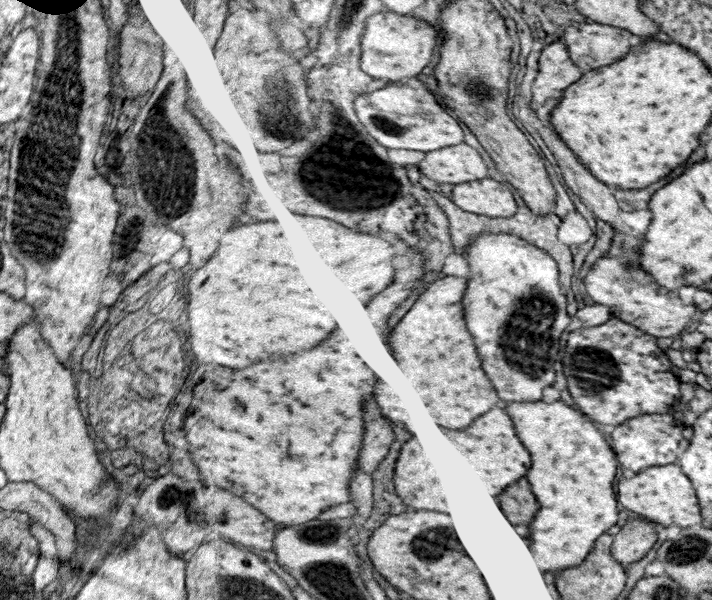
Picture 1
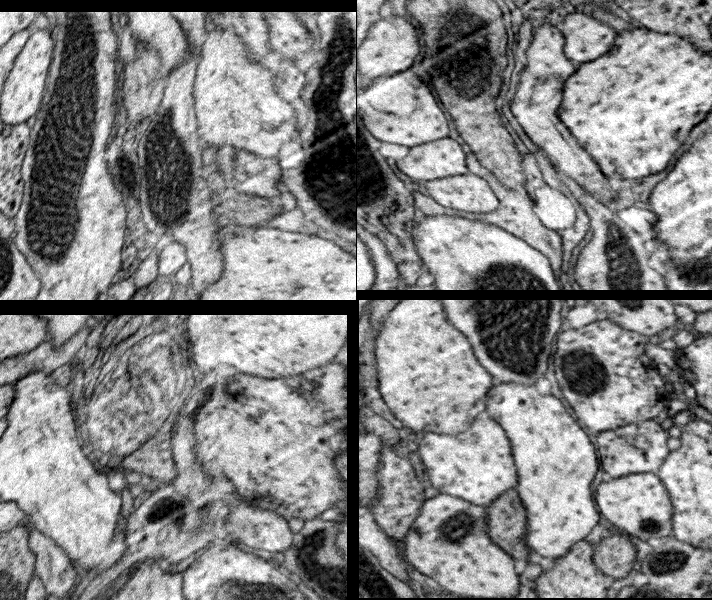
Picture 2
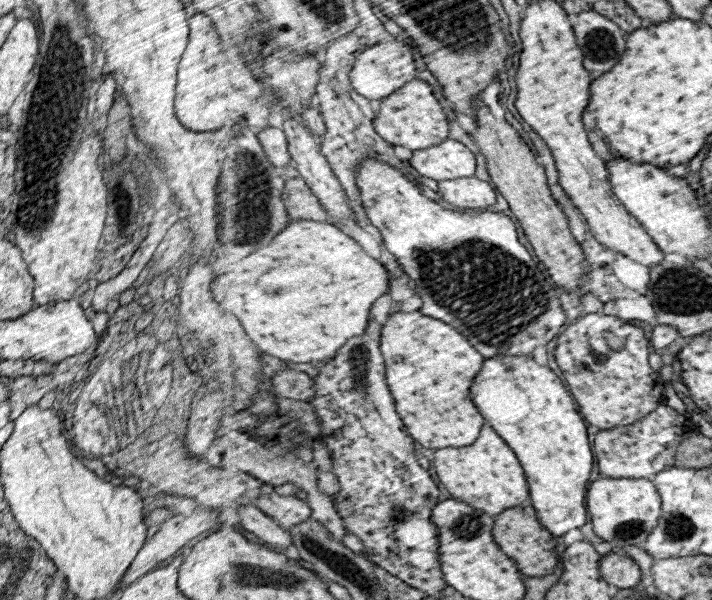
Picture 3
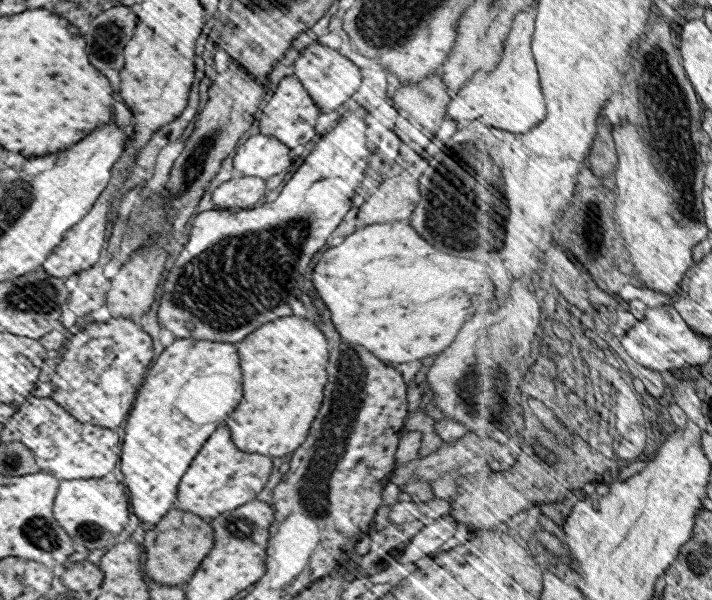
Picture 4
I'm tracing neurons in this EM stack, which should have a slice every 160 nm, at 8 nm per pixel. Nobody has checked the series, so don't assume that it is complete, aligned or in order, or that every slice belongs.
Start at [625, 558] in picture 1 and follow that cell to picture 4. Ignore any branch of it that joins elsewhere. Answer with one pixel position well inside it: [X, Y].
[81, 577]

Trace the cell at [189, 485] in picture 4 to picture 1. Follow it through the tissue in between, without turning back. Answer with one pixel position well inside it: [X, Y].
[479, 461]

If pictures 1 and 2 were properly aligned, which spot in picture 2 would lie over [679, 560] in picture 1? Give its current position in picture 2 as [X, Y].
[661, 568]

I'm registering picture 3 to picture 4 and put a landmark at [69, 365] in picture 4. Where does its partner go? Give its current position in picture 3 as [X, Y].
[642, 365]

